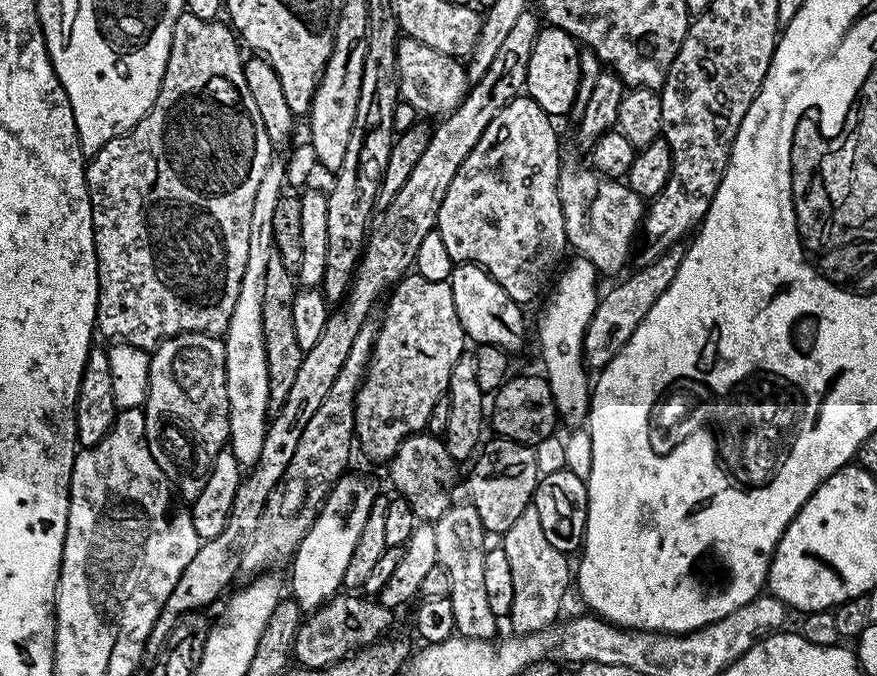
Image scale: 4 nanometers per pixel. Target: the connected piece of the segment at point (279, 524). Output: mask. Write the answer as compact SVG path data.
M368 319L362 326L362 330L358 330L358 338L354 338L354 346L350 346L350 354L346 356L346 362L342 362L342 370L338 370L338 378L334 378L334 386L330 386L330 390L326 393L326 398L322 398L322 406L318 406L318 411L314 413L314 418L310 418L309 424L306 426L306 430L302 433L302 439L298 442L298 450L294 450L294 458L290 458L290 466L286 466L286 474L278 482L278 486L274 486L274 490L270 494L270 498L266 498L266 506L262 510L262 518L258 522L258 530L254 530L254 538L252 544L246 546L246 554L242 554L242 562L240 563L239 575L244 578L255 578L261 574L267 573L275 564L287 565L291 561L292 557L296 554L296 547L302 542L302 538L310 530L310 526L316 521L316 514L320 510L320 505L323 504L325 498L328 496L328 490L330 487L329 482L334 482L339 476L344 475L349 471L350 465L348 464L352 460L352 448L354 452L354 441L356 440L356 395L360 389L360 384L364 381L364 374L368 371L368 363L372 361L372 347L376 341L376 333L378 331L378 324L375 319Z

